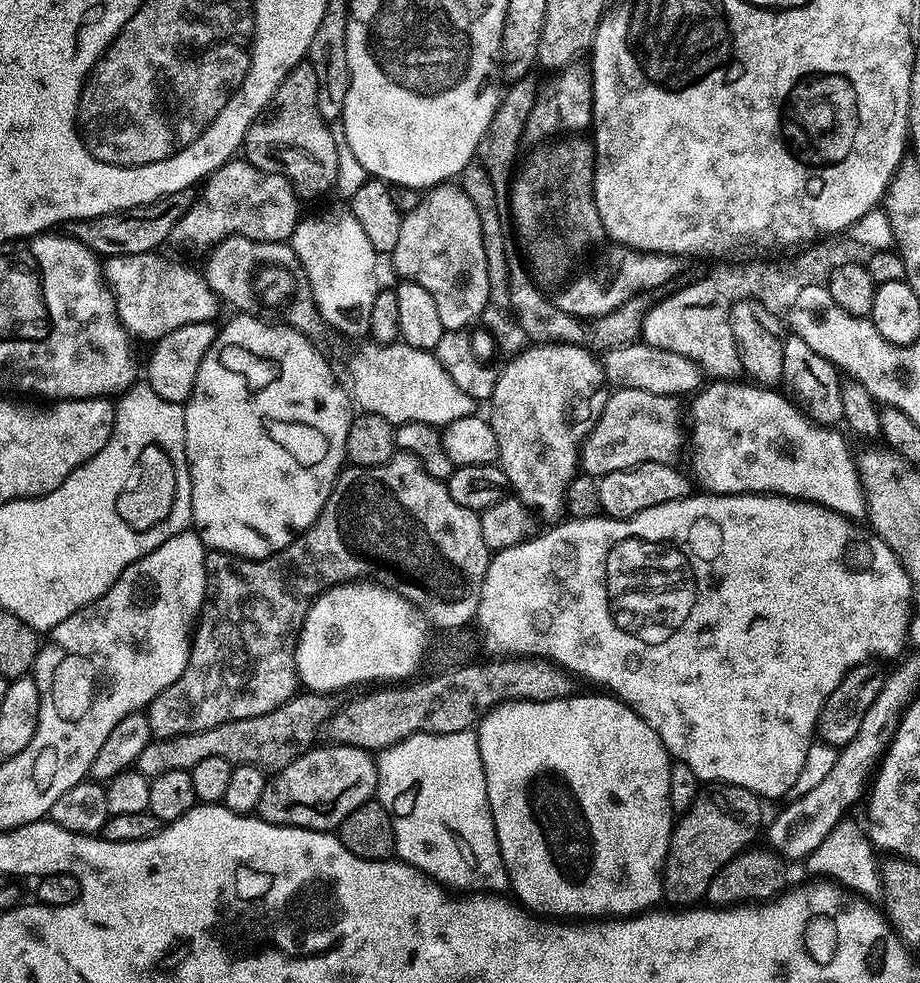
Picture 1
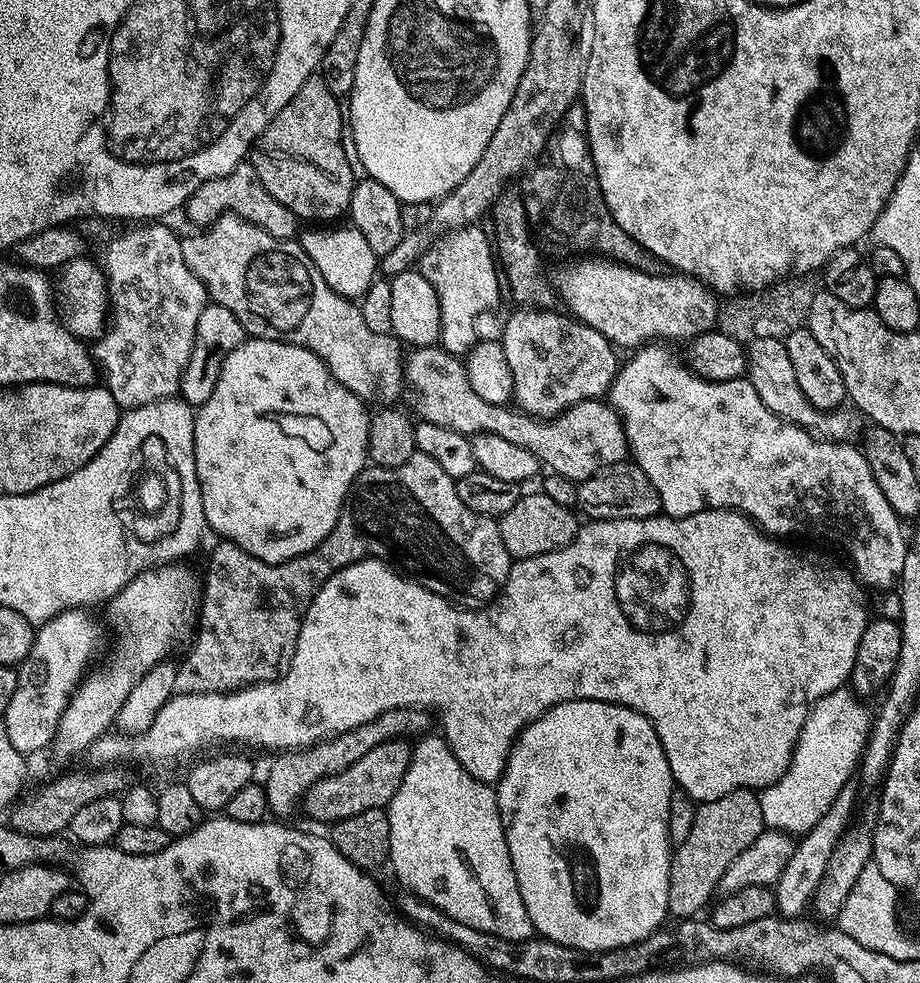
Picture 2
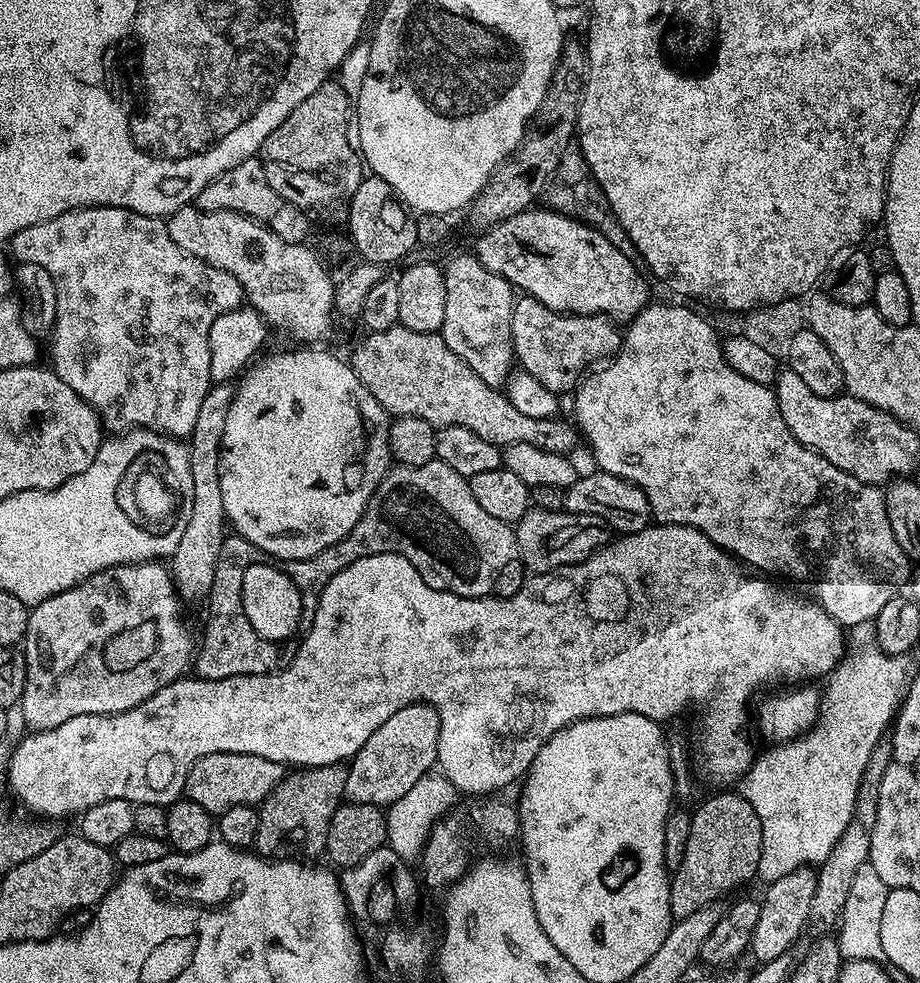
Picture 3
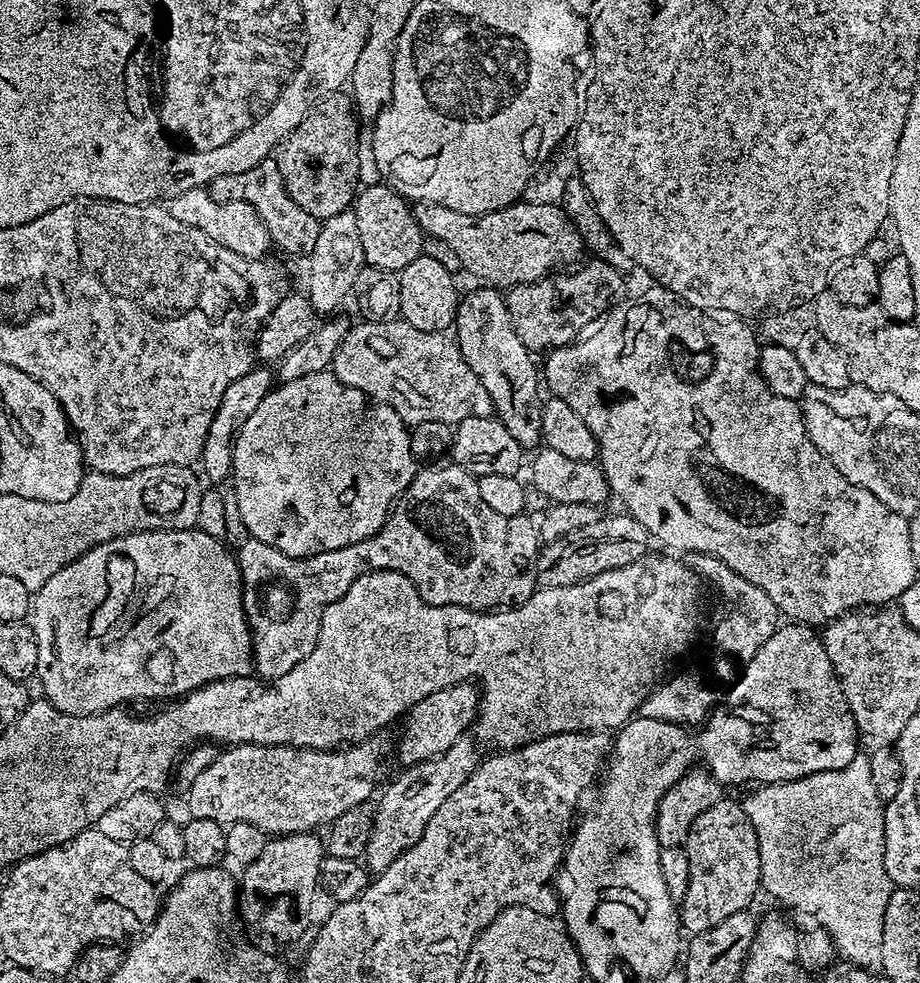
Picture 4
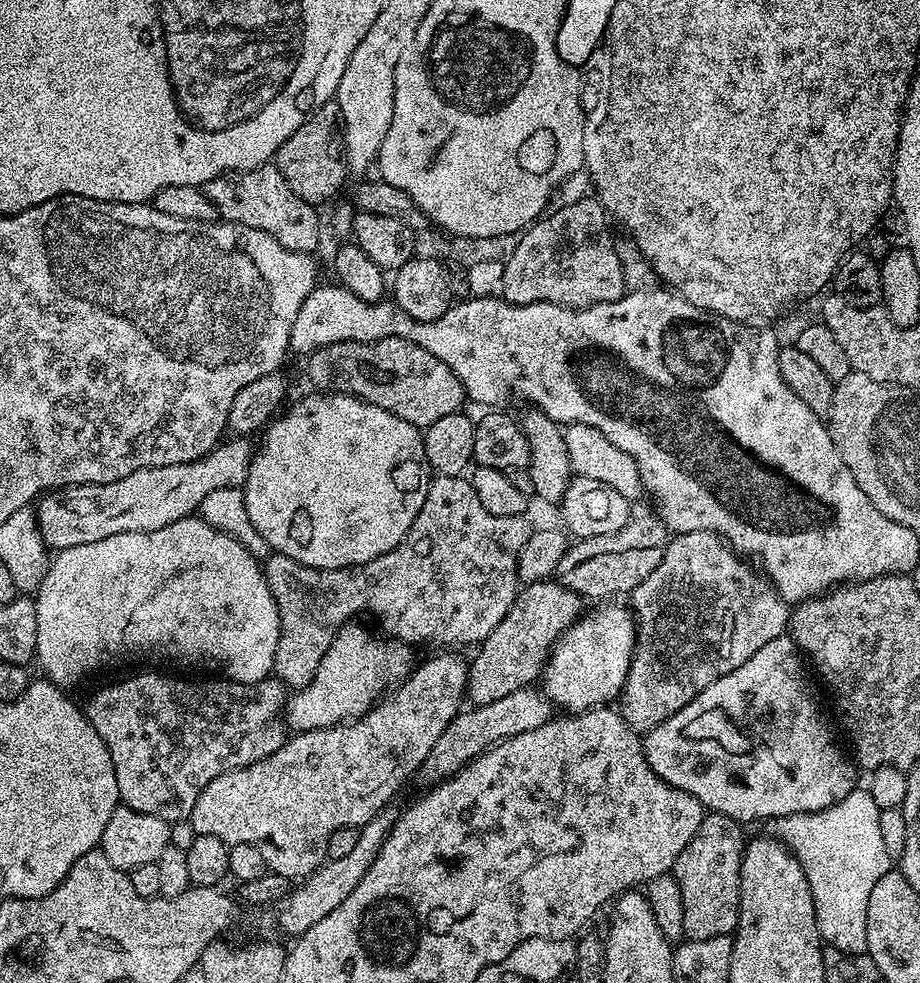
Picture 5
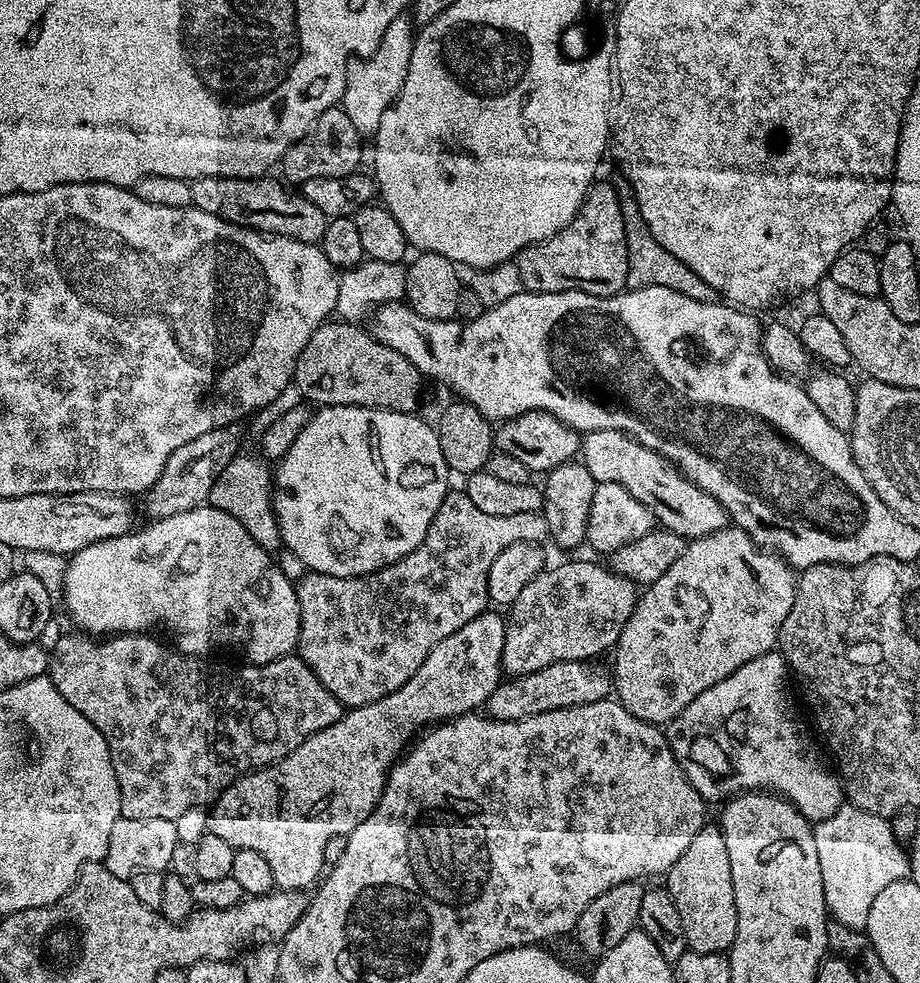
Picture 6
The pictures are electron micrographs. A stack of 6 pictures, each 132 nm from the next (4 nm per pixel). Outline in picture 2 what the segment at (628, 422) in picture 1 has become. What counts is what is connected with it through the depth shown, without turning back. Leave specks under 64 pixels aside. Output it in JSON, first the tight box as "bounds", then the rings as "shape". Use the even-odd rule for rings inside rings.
{"bounds":[404,346,630,482],"shape":[[[439,346],[413,348],[407,353],[404,361],[404,387],[406,400],[408,396],[407,407],[420,420],[434,422],[434,426],[446,426],[446,430],[458,430],[469,438],[475,436],[477,432],[498,434],[498,438],[506,438],[506,442],[514,442],[514,446],[522,446],[522,450],[533,452],[549,473],[557,472],[562,474],[562,478],[579,482],[597,476],[605,468],[625,463],[630,456],[628,440],[624,437],[624,422],[611,403],[603,399],[584,400],[581,404],[567,408],[562,415],[551,418],[537,418],[512,406],[491,404],[474,392],[474,386],[470,386],[470,378],[466,378],[463,359],[452,356]]]}

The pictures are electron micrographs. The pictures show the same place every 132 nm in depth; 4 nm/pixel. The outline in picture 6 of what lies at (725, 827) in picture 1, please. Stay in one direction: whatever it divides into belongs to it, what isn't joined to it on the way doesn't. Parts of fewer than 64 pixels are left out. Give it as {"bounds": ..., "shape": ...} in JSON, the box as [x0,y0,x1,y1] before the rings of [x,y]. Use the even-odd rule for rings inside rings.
{"bounds":[666,826,738,953],"shape":[[[705,826],[694,834],[694,842],[686,846],[682,858],[674,862],[674,866],[666,874],[668,893],[674,898],[674,906],[678,906],[678,914],[682,914],[682,930],[686,934],[686,942],[693,952],[727,953],[734,942],[734,934],[738,930],[738,914],[734,906],[734,882],[730,870],[730,850],[726,850],[726,838],[719,827]]]}

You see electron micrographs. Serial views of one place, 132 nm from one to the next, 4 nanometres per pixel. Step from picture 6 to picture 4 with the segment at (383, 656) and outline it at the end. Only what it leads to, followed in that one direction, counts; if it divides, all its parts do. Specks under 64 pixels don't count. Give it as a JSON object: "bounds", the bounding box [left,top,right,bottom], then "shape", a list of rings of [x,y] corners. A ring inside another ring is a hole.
{"bounds":[234,462,542,682],"shape":[[[448,462],[443,466],[424,466],[417,471],[416,476],[410,482],[410,486],[406,486],[406,490],[396,499],[392,509],[388,512],[386,522],[377,530],[370,538],[366,538],[362,542],[354,542],[354,546],[342,546],[342,550],[330,550],[322,554],[314,554],[313,556],[304,556],[301,560],[293,556],[282,554],[282,550],[274,550],[274,546],[270,546],[266,542],[258,542],[251,538],[245,539],[239,545],[240,549],[235,549],[234,555],[236,565],[240,568],[240,581],[244,583],[244,613],[248,617],[248,627],[252,630],[252,663],[254,672],[261,681],[271,682],[282,678],[282,674],[286,674],[290,670],[294,670],[294,666],[298,666],[298,662],[302,662],[302,658],[306,658],[306,654],[310,654],[310,650],[314,650],[314,646],[318,642],[318,630],[322,622],[322,614],[326,610],[326,606],[330,606],[330,602],[338,602],[338,598],[342,598],[342,594],[346,594],[346,590],[350,590],[352,583],[362,574],[367,572],[401,572],[410,580],[416,593],[422,597],[427,604],[434,606],[458,606],[459,608],[470,608],[473,612],[487,612],[489,610],[499,610],[508,605],[518,605],[526,602],[526,598],[530,598],[536,591],[538,585],[536,583],[536,558],[542,547],[542,541],[534,520],[528,517],[528,514],[519,516],[503,516],[497,514],[494,510],[489,510],[482,502],[482,497],[478,494],[478,479],[472,476],[466,470],[462,470],[457,464]],[[271,584],[281,584],[288,591],[288,609],[281,614],[274,607],[272,601],[264,597],[264,591]]]}

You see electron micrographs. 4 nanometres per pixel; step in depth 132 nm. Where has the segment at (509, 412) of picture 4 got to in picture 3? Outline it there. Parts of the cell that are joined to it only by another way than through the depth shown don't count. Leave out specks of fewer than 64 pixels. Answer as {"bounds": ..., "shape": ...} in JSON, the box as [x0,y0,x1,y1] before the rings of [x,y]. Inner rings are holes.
{"bounds":[439,254,514,389],"shape":[[[474,254],[456,256],[442,268],[446,282],[446,318],[442,318],[439,333],[443,336],[446,346],[494,389],[507,385],[508,374],[514,368],[514,353],[512,351],[512,306],[514,303],[514,289],[506,278],[496,272],[486,270],[482,262]]]}

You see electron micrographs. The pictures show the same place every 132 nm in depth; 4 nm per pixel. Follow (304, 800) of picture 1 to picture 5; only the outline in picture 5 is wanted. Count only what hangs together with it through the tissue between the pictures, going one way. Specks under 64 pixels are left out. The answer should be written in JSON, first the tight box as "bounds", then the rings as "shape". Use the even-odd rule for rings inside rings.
{"bounds":[467,579,582,705],"shape":[[[555,579],[535,580],[519,589],[514,606],[494,626],[494,630],[479,645],[476,657],[468,665],[467,699],[473,705],[498,702],[514,690],[535,685],[541,679],[544,666],[551,656],[556,641],[571,628],[582,615],[582,597],[571,592]]]}

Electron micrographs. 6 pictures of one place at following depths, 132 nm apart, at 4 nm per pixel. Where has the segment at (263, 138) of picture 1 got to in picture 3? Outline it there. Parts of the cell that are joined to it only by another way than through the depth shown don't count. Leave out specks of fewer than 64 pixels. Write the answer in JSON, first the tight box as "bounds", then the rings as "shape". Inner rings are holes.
{"bounds":[258,82,366,225],"shape":[[[335,82],[323,84],[288,115],[286,122],[282,122],[282,126],[278,126],[278,130],[274,130],[270,138],[266,138],[258,153],[259,159],[264,162],[266,178],[270,178],[270,186],[274,186],[274,190],[278,190],[278,194],[282,194],[286,202],[298,206],[298,210],[306,213],[309,221],[343,225],[348,219],[354,190],[358,190],[358,186],[366,178],[366,168],[354,147],[353,137],[352,140],[348,137],[353,116],[354,104],[350,99],[350,92],[348,96],[347,90]]]}

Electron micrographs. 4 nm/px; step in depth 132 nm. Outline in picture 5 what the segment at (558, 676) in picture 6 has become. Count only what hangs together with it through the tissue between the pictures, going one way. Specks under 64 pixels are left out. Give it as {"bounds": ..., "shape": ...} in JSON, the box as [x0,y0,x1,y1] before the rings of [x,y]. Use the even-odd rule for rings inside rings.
{"bounds":[419,686,553,782],"shape":[[[536,686],[514,690],[514,694],[498,698],[498,702],[465,707],[452,719],[450,726],[446,726],[442,738],[434,742],[434,750],[430,750],[426,762],[419,770],[419,775],[432,780],[428,782],[443,782],[455,772],[467,768],[471,760],[477,760],[483,752],[487,752],[495,744],[501,744],[503,740],[509,740],[518,734],[526,734],[526,730],[534,730],[547,724],[553,716],[552,701]]]}

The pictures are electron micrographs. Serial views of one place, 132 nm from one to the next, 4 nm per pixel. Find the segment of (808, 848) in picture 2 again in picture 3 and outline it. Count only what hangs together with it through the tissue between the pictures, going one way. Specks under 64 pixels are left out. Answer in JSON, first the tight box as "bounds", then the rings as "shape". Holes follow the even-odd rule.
{"bounds":[749,867,817,964],"shape":[[[811,867],[798,868],[776,879],[766,887],[766,894],[760,900],[758,925],[749,944],[750,956],[761,964],[785,955],[788,949],[811,921],[810,908],[813,906],[814,890],[817,889],[816,872]]]}

